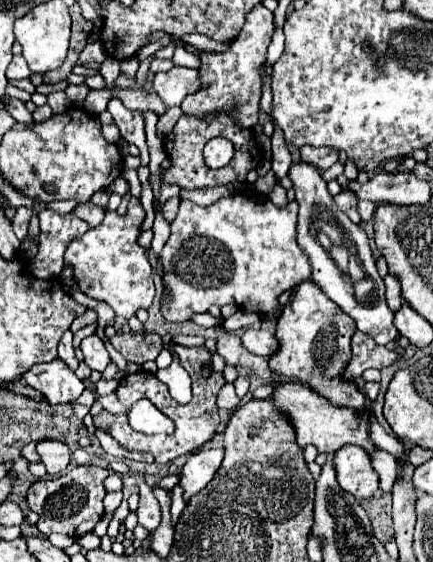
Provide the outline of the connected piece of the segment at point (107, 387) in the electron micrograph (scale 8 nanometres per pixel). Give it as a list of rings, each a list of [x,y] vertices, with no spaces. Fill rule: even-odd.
[[[117,372],[117,374],[114,376],[114,378],[110,381],[99,381],[97,383],[97,393],[100,396],[104,396],[110,393],[115,392],[119,385],[119,381],[123,378],[123,375],[120,372]]]

